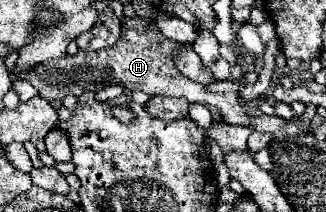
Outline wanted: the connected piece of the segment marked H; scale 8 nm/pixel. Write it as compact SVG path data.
M126 18L122 24L124 24L122 38L114 46L90 52L78 50L76 56L66 54L58 60L42 62L42 64L38 64L38 68L30 68L30 72L24 72L22 80L30 82L40 92L40 96L46 98L48 102L64 100L64 96L68 96L68 94L82 96L82 92L100 92L106 86L124 84L124 90L128 90L128 92L142 90L150 96L154 96L154 94L182 96L188 102L216 106L228 124L250 126L258 132L272 132L276 136L292 136L292 134L302 134L308 130L308 128L298 128L292 122L284 122L278 116L264 116L256 108L240 106L238 92L240 92L242 84L252 84L258 80L256 72L244 72L240 80L217 81L212 83L212 86L198 84L186 76L182 76L182 72L178 72L178 68L174 64L174 50L180 48L182 44L166 40L166 36L162 36L162 32L158 32L158 28L150 20Z

